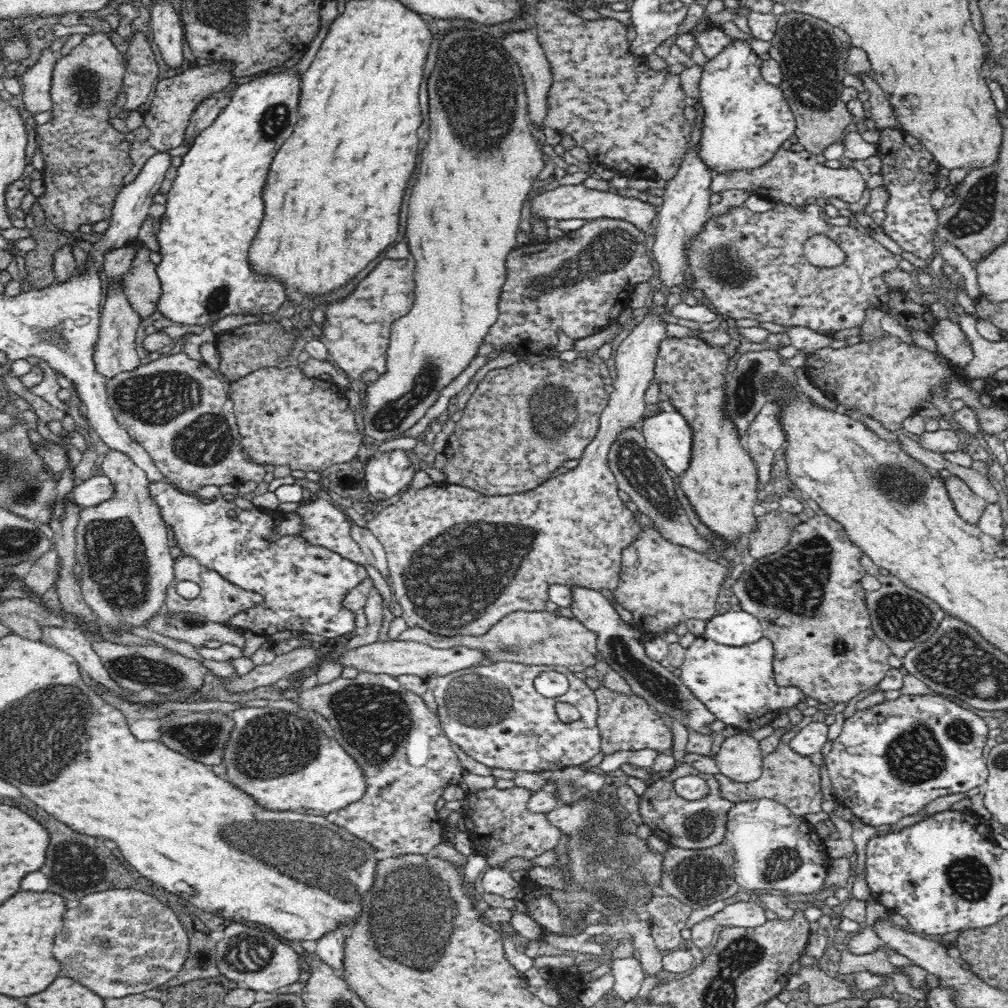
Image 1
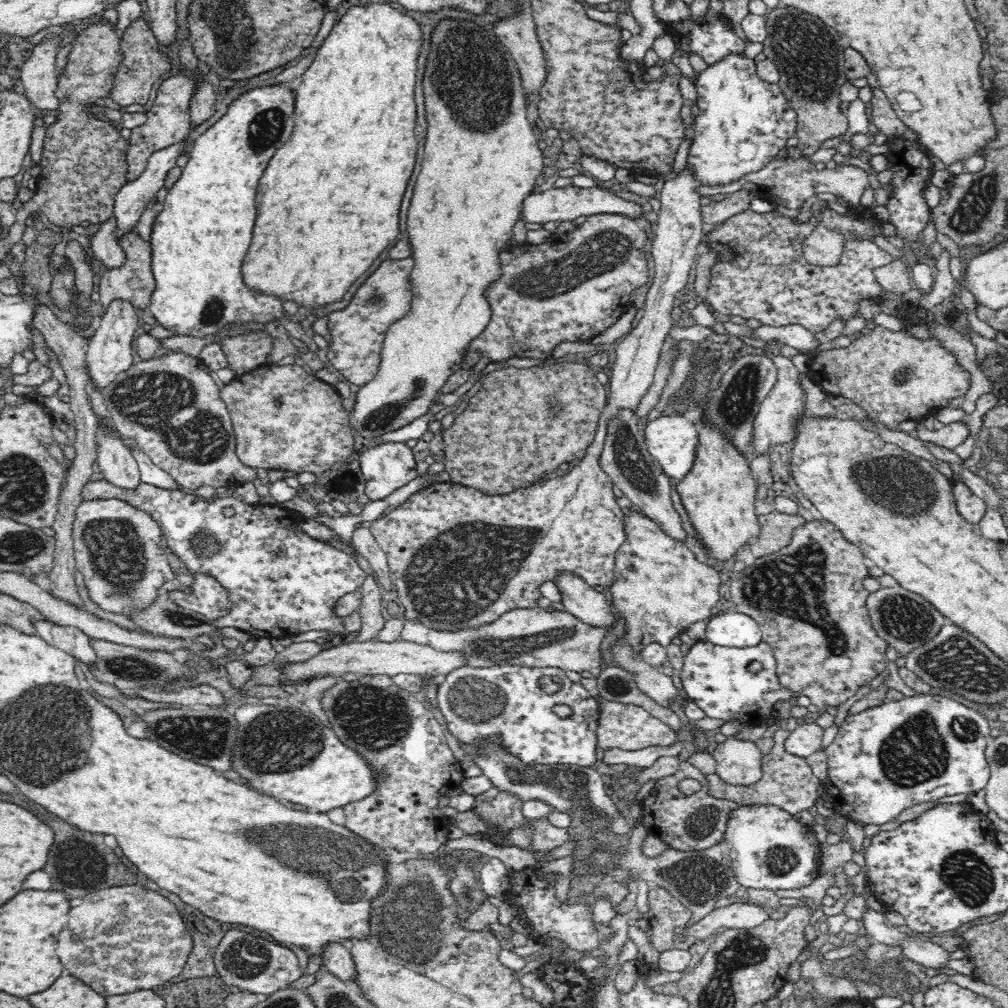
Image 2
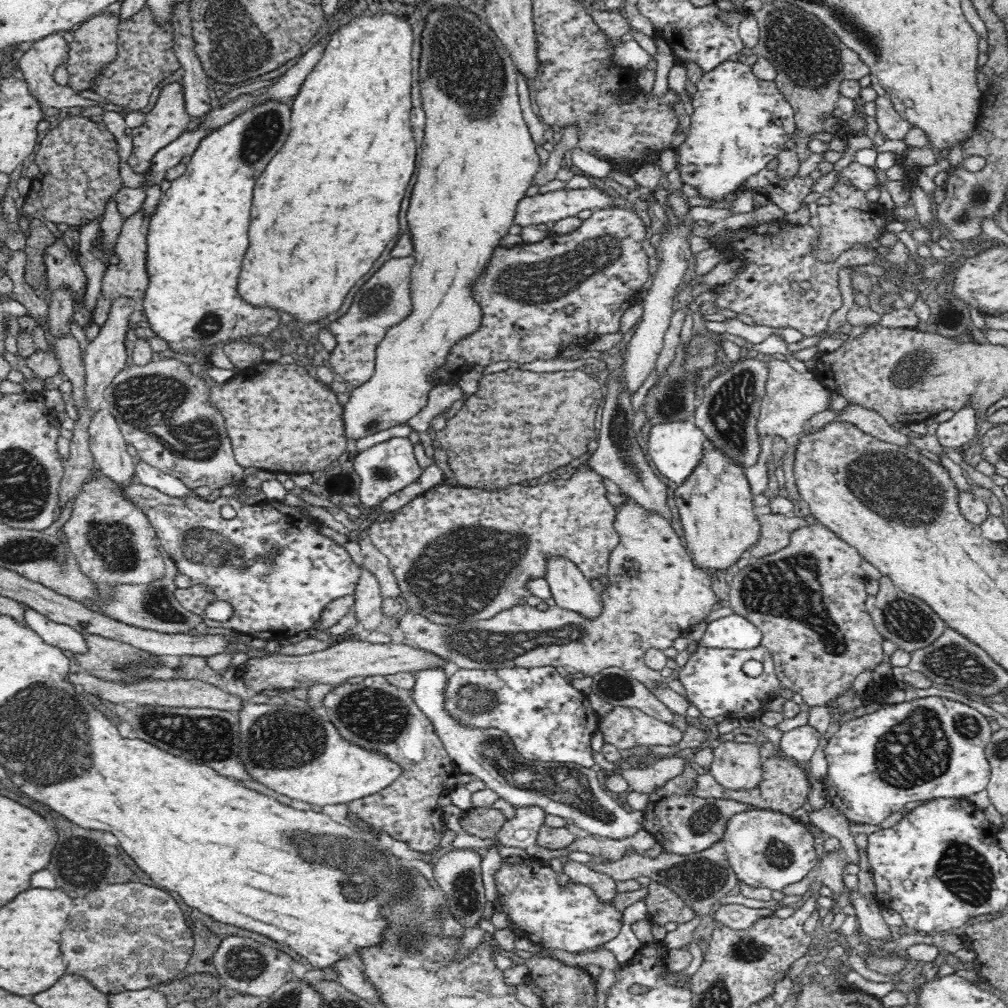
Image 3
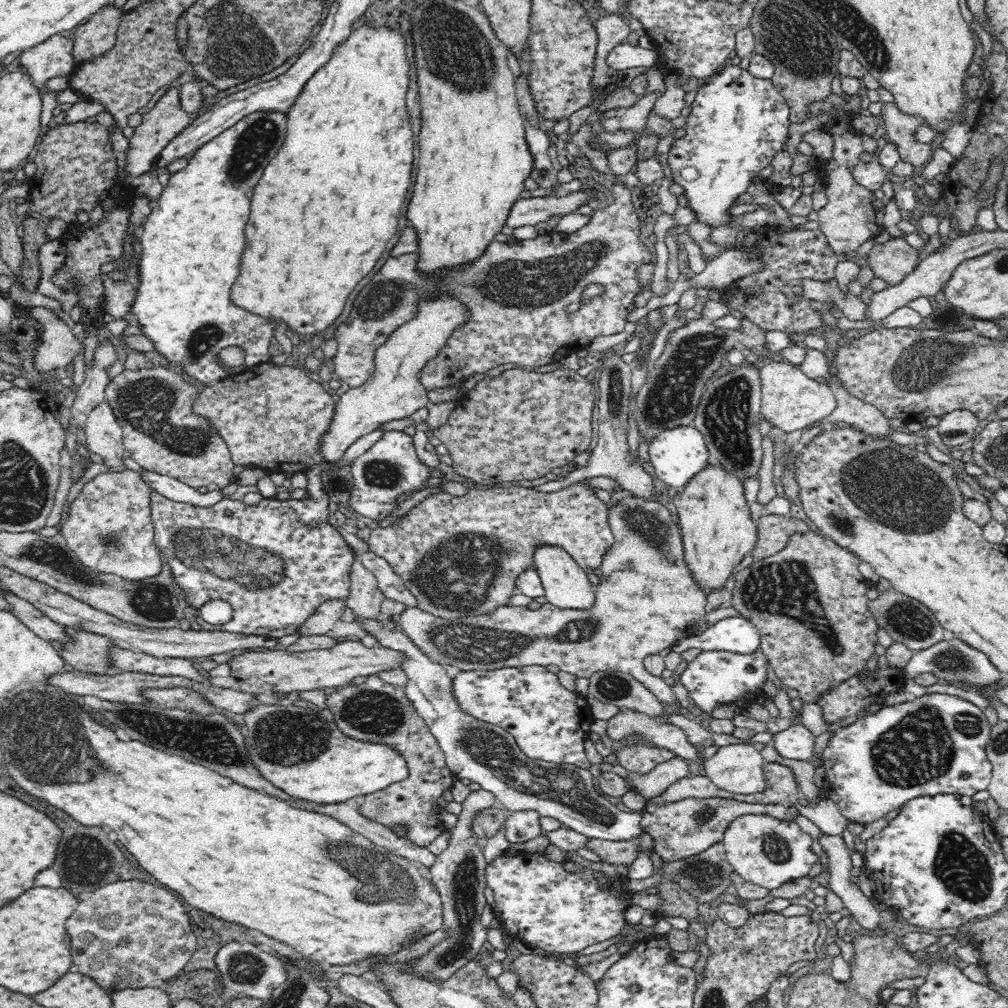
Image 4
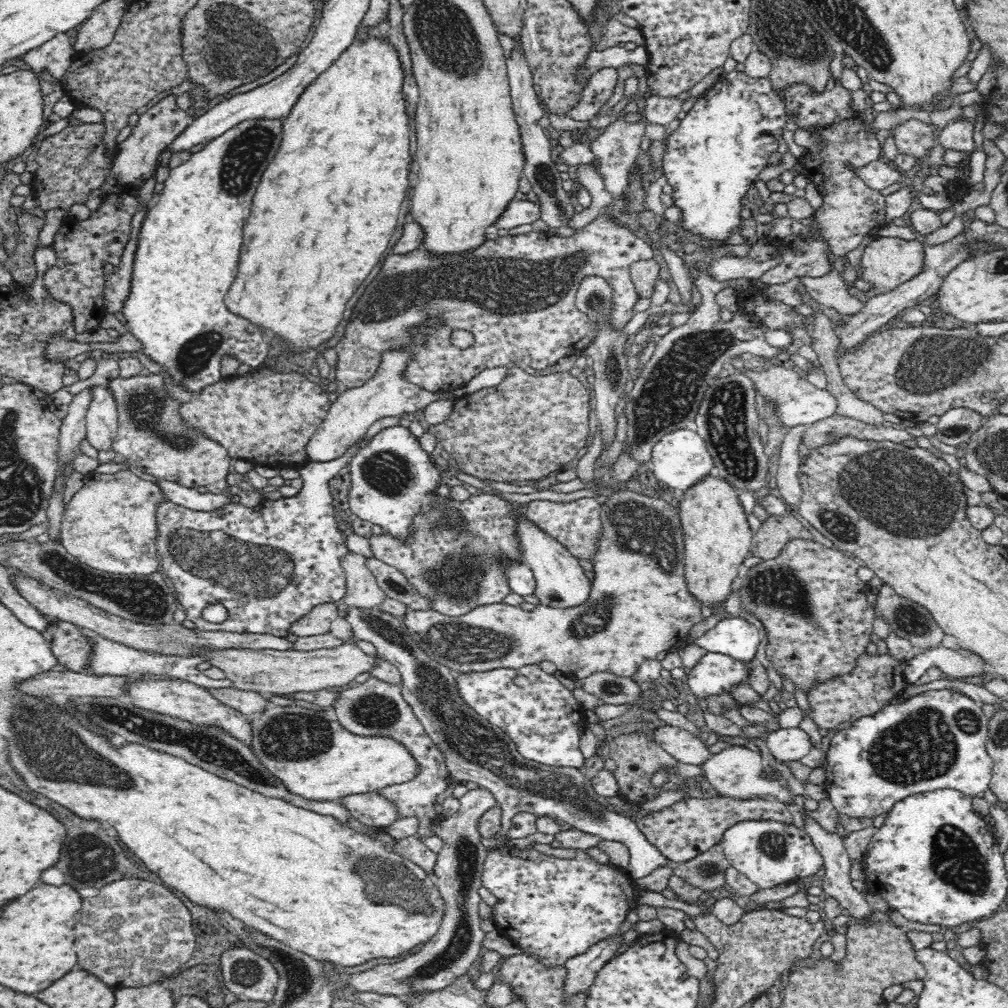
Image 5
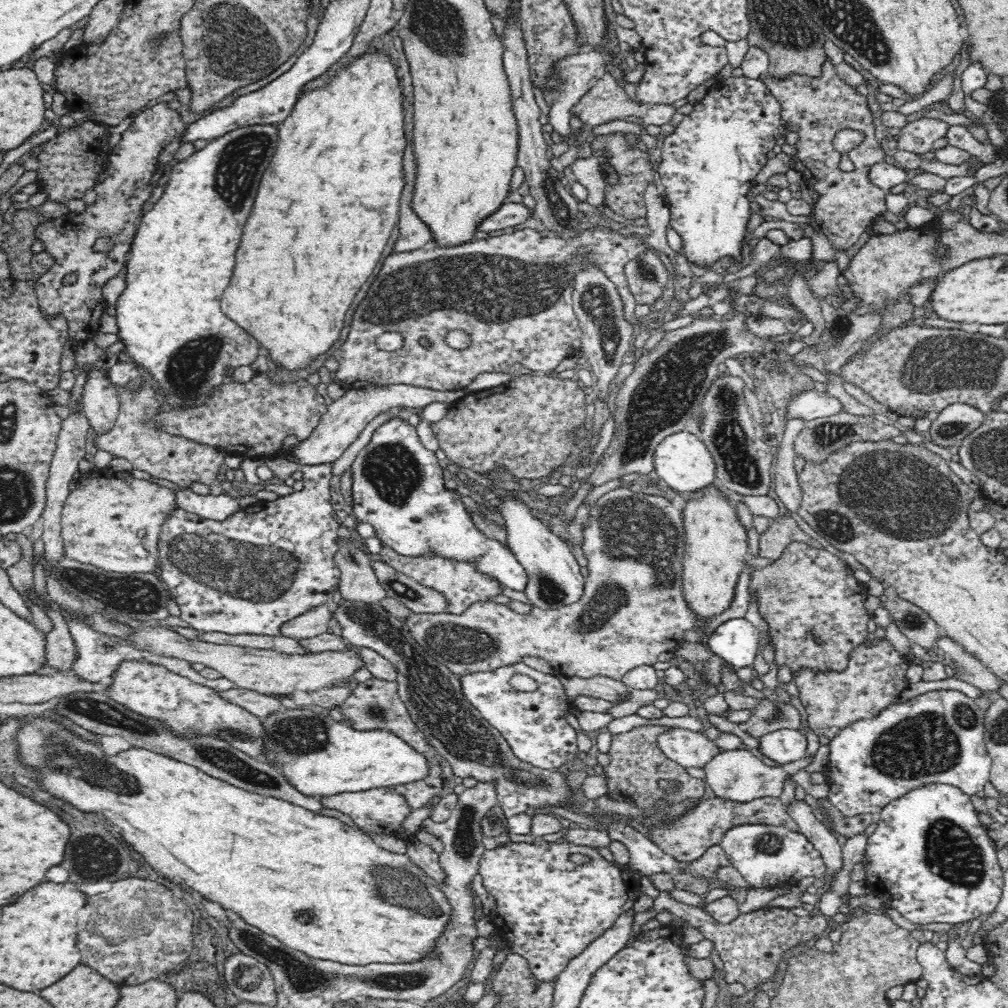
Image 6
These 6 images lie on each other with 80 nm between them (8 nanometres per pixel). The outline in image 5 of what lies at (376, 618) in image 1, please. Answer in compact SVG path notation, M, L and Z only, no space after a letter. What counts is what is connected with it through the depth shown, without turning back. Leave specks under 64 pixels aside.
M349 550L346 556L340 558L346 577L346 594L341 600L348 606L374 608L386 600L387 596L367 567L366 559L363 555Z

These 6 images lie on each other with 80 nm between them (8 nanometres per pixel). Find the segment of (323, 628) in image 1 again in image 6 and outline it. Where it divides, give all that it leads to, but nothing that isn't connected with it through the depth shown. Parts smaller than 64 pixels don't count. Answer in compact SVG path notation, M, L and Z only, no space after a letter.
M330 463L314 466L299 466L303 472L304 489L300 492L292 492L288 496L278 497L272 501L259 501L250 506L242 507L241 511L229 516L223 521L204 520L198 515L188 513L178 507L167 518L159 536L159 560L158 566L161 570L162 580L169 590L169 596L176 602L180 609L179 617L188 622L189 626L202 632L222 632L224 634L257 634L257 635L280 635L279 628L291 618L304 614L314 606L329 604L332 599L334 586L338 586L340 569L334 563L334 552L338 550L338 526L334 515L331 501L331 477Z

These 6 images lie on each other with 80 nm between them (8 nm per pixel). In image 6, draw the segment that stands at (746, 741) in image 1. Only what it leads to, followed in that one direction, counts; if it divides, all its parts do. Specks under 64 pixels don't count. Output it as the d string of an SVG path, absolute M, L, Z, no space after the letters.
M749 748L739 750L722 751L712 758L706 766L705 783L712 788L716 797L730 799L736 802L750 802L756 798L766 796L778 797L782 794L782 784L786 776L794 775L800 769L804 769L812 760L801 759L797 762L781 765L778 767L766 766L755 752Z

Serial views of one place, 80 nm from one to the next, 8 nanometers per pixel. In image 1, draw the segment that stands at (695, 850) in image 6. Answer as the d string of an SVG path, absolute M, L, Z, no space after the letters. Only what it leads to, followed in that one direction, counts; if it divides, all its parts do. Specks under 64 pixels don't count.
M683 762L671 772L670 776L657 780L645 790L639 797L639 811L644 824L650 827L652 835L656 835L672 847L694 850L723 843L727 830L727 814L736 803L718 795L718 781L714 777L707 778L708 791L698 796L696 800L682 798L675 791L675 782L688 774L702 776L696 768Z

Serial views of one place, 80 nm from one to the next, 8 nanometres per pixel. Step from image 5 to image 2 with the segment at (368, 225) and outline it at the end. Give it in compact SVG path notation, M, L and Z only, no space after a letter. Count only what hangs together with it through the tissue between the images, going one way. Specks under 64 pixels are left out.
M388 4L363 5L362 7L352 6L342 16L340 22L335 24L329 35L323 40L319 49L314 54L311 65L295 84L294 94L294 118L296 126L290 136L290 140L274 154L268 168L264 170L264 176L258 184L256 194L256 224L254 224L254 236L252 246L248 250L248 256L242 264L242 278L244 284L255 294L272 296L282 302L292 301L298 304L298 308L322 308L328 304L340 302L346 294L346 290L354 284L362 272L380 256L380 250L390 242L398 240L398 214L400 214L400 202L404 196L404 188L408 186L412 178L412 170L416 164L418 154L418 142L414 138L414 120L416 120L416 104L414 104L414 86L416 86L416 60L422 44L422 30L420 24L407 14L401 13Z

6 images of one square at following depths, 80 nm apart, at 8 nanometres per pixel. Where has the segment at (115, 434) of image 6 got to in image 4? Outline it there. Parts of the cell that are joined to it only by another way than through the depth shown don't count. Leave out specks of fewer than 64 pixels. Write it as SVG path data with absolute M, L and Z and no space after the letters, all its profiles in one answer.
M150 365L138 371L124 369L118 376L112 378L105 388L105 400L110 403L122 427L122 447L143 470L170 476L196 489L204 486L208 491L222 493L228 484L236 481L238 472L234 472L234 466L237 464L231 459L224 439L212 429L212 425L208 424L208 419L192 413L192 402L198 394L194 385L183 380L179 371L173 367L154 368Z

